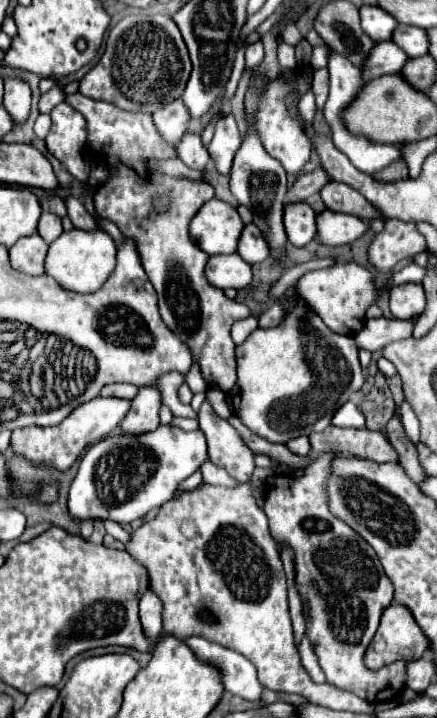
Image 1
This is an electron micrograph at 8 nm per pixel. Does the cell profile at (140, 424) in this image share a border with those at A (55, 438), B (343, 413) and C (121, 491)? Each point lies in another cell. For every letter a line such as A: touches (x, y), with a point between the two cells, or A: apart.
A: touches (125, 415)
B: apart
C: touches (139, 433)

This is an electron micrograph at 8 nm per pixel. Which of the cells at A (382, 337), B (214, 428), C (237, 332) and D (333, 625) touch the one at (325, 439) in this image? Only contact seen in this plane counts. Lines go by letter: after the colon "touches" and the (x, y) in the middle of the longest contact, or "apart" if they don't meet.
A: apart
B: apart
C: apart
D: touches (326, 452)

